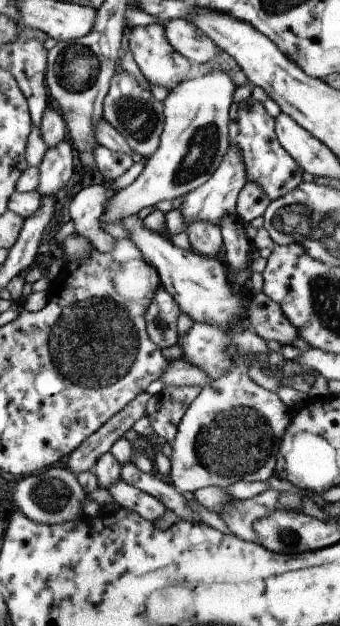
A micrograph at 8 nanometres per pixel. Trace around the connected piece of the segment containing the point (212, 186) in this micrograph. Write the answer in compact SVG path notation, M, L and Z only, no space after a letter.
M229 145L220 167L216 168L212 177L204 185L190 191L176 202L177 208L184 217L184 223L187 225L196 219L196 221L208 221L208 223L214 223L214 225L221 227L224 215L234 215L238 194L247 181L248 175L246 175L246 167L244 167L244 157L236 145Z

